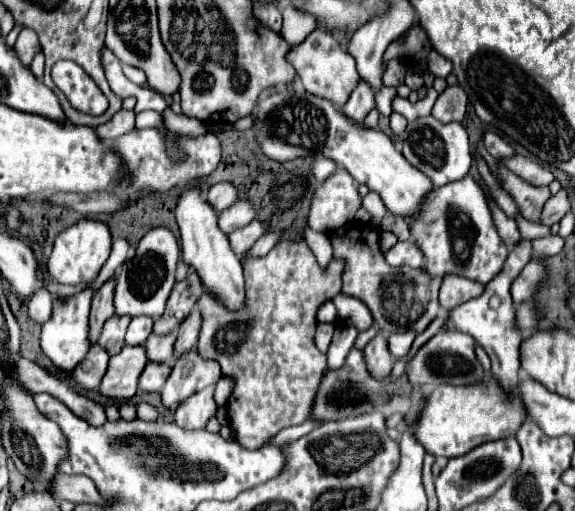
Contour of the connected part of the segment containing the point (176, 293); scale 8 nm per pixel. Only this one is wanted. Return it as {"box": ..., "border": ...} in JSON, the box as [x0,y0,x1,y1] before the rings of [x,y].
{"box":[154,272,204,334],"border":[[[190,272],[182,282],[176,282],[172,294],[168,298],[164,316],[154,322],[154,334],[168,334],[180,326],[180,322],[190,314],[196,306],[196,300],[204,294],[204,284],[200,284],[200,276]]]}

